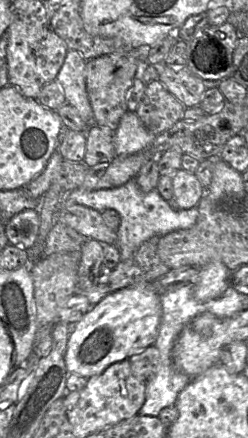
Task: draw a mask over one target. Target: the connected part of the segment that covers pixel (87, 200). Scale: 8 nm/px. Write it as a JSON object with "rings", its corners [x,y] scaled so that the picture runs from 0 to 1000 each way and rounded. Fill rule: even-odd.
{"rings":[[[544,406],[452,432],[306,429],[254,438],[254,466],[323,466],[399,484],[427,477],[472,482],[484,493],[484,514],[472,525],[484,596],[524,589],[577,553],[621,539],[657,539],[698,527],[770,521],[790,509],[802,489],[794,470],[754,479],[710,475],[698,459],[669,459],[633,432],[597,441],[569,438]]]}

